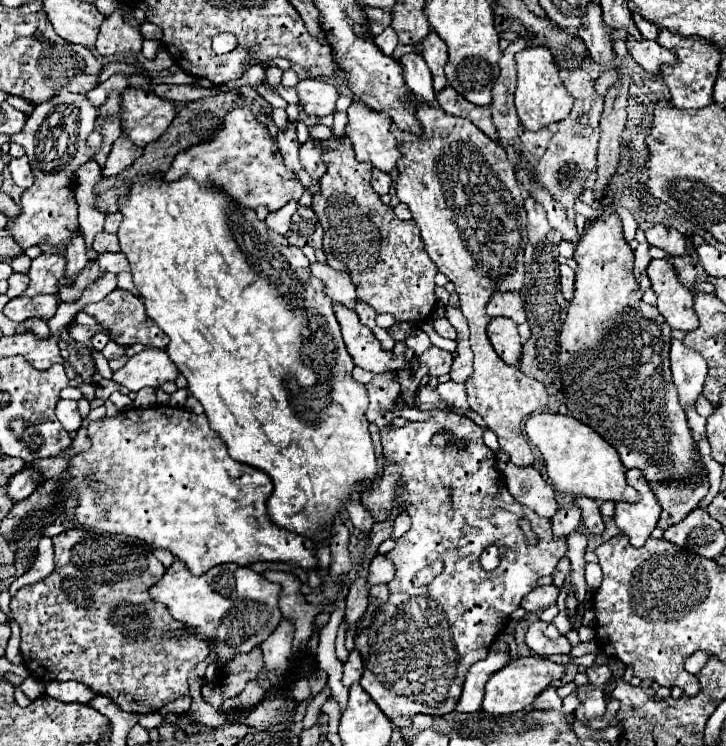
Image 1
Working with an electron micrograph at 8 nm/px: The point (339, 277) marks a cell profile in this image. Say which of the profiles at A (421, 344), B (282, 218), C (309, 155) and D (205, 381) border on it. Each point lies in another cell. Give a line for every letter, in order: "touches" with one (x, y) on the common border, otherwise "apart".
A: apart
B: apart
C: apart
D: touches (323, 284)

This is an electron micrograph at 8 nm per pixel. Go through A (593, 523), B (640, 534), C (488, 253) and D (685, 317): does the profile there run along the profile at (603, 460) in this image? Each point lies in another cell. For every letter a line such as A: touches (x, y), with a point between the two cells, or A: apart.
A: touches (589, 497)
B: touches (633, 487)
C: touches (524, 426)
D: apart

